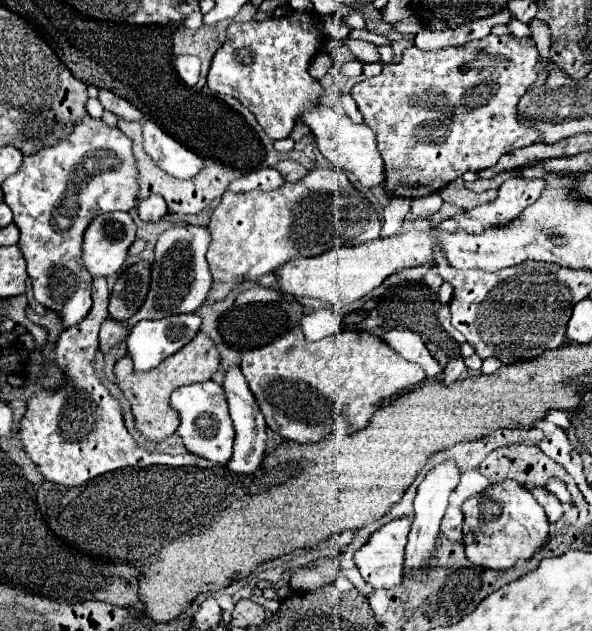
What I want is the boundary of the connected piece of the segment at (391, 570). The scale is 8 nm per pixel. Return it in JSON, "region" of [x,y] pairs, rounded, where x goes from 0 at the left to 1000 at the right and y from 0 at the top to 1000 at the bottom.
{"region":[[[662,824],[632,843],[618,865],[598,878],[611,916],[628,932],[662,932],[679,922],[682,865],[693,843],[693,824]]]}

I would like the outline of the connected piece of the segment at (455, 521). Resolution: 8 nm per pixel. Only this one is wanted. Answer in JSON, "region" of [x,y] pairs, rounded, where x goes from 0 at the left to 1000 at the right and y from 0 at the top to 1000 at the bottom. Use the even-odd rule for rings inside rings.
{"region":[[[757,802],[753,818],[743,834],[743,846],[757,856],[780,856],[780,834],[784,834],[784,815],[777,805]]]}

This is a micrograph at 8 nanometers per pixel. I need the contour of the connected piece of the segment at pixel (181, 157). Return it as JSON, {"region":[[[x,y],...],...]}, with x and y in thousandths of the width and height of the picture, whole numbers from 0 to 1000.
{"region":[[[260,193],[243,197],[243,238],[253,241],[264,263],[297,282],[324,282],[341,269],[345,254],[277,212]]]}

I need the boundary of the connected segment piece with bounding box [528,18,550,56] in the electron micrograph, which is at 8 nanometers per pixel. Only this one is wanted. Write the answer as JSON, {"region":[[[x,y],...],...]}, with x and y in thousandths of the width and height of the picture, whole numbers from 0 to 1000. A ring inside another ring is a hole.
{"region":[[[899,32],[892,35],[895,44],[899,44],[899,57],[902,57],[902,67],[905,67],[905,76],[912,82],[912,89],[926,89],[926,73],[929,73],[929,57],[926,57],[926,44],[916,41],[912,32]]]}

